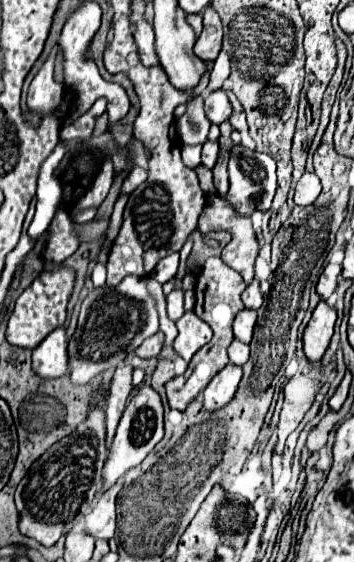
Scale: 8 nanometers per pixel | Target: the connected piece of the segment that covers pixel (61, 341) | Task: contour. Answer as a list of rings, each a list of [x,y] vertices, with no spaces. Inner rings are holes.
[[[55,328],[35,350],[33,350],[33,370],[45,378],[59,378],[63,376],[67,366],[67,336],[65,328]]]

